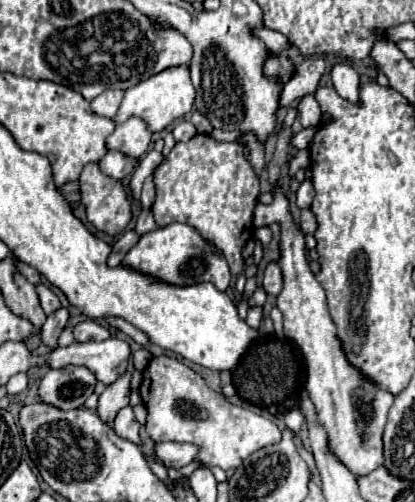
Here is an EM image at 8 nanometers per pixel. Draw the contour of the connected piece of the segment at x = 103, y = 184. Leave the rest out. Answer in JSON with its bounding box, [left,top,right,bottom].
[80,164,130,236]

